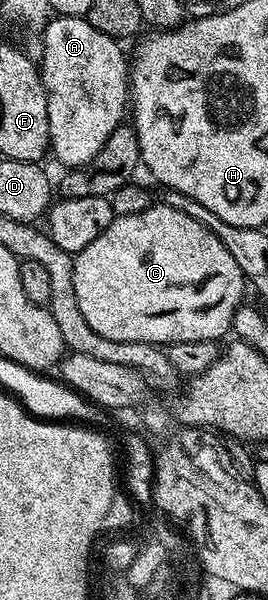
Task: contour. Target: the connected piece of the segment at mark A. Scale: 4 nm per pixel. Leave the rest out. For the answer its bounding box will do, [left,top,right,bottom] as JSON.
[41,16,129,169]

